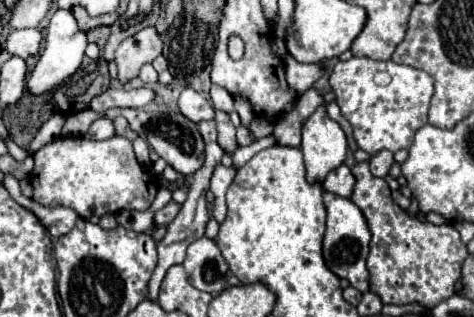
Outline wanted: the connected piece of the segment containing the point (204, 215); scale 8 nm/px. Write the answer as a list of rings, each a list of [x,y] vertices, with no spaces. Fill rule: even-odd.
[[[206,143],[206,151],[204,151],[204,165],[190,177],[190,187],[188,187],[188,199],[184,201],[180,213],[176,215],[176,219],[166,227],[166,235],[158,241],[158,265],[148,281],[148,299],[150,301],[156,301],[158,299],[158,291],[160,291],[160,285],[162,285],[162,279],[166,277],[166,271],[172,267],[172,265],[182,265],[184,263],[184,257],[186,257],[186,249],[192,241],[204,237],[204,229],[210,219],[210,210],[208,208],[208,202],[206,200],[206,192],[209,190],[210,179],[216,165],[220,165],[220,159],[222,159],[224,149],[218,145],[218,143]]]

